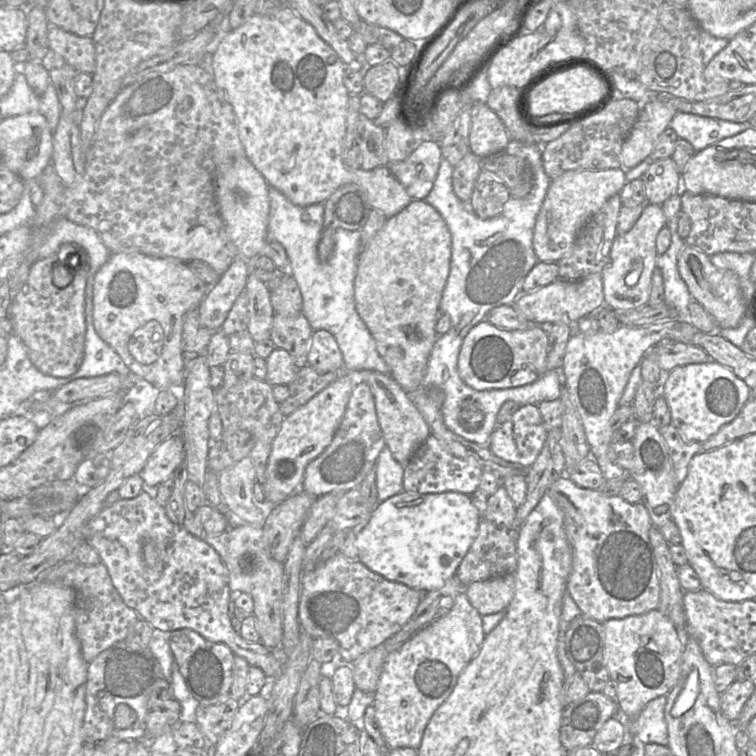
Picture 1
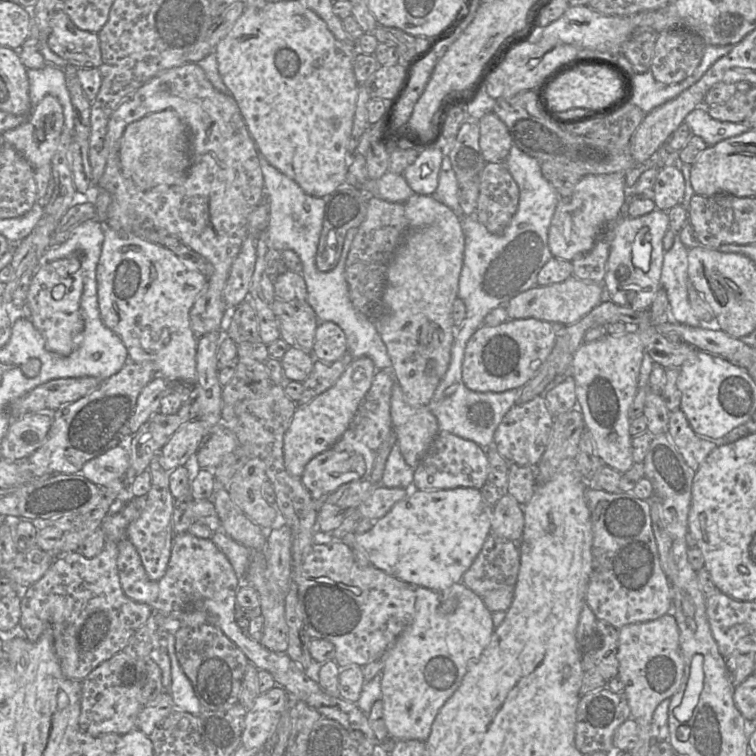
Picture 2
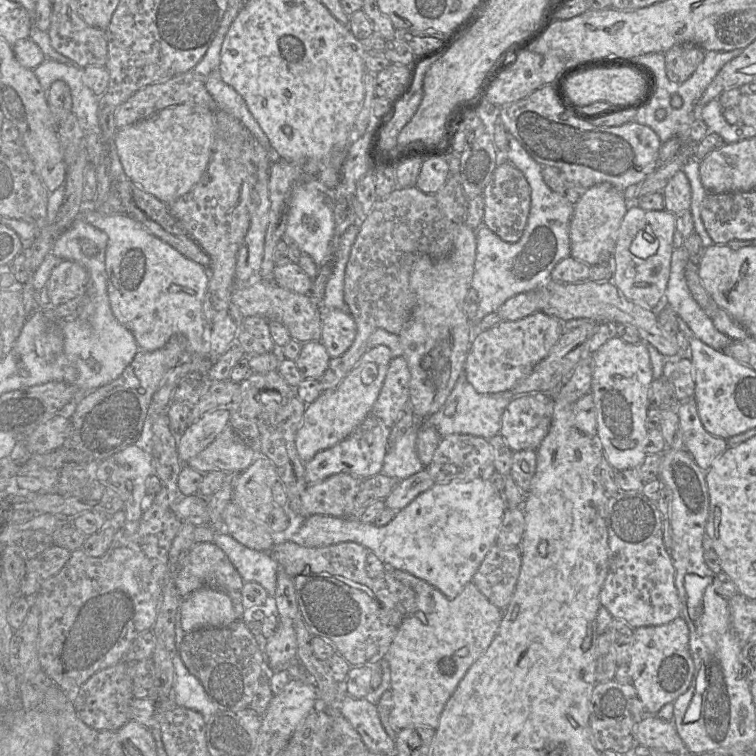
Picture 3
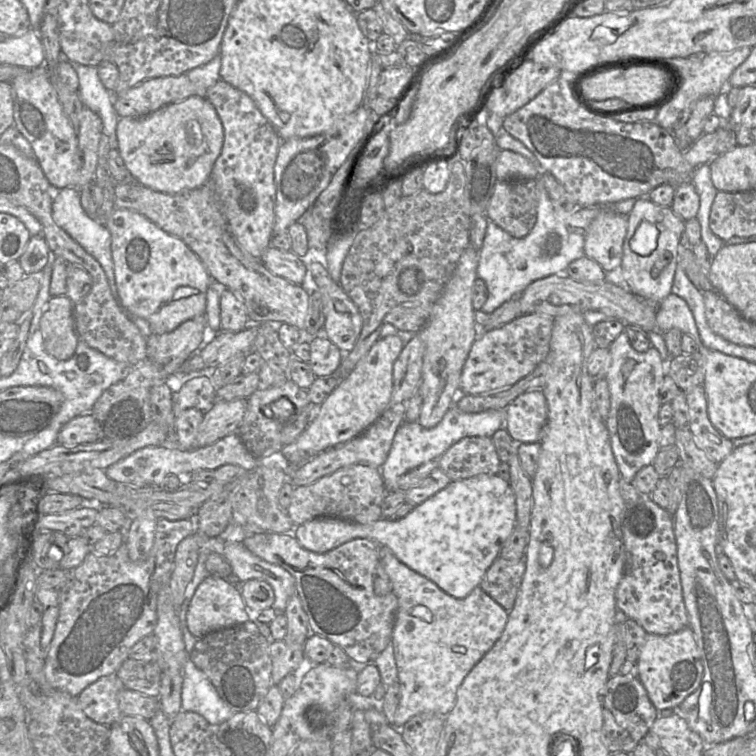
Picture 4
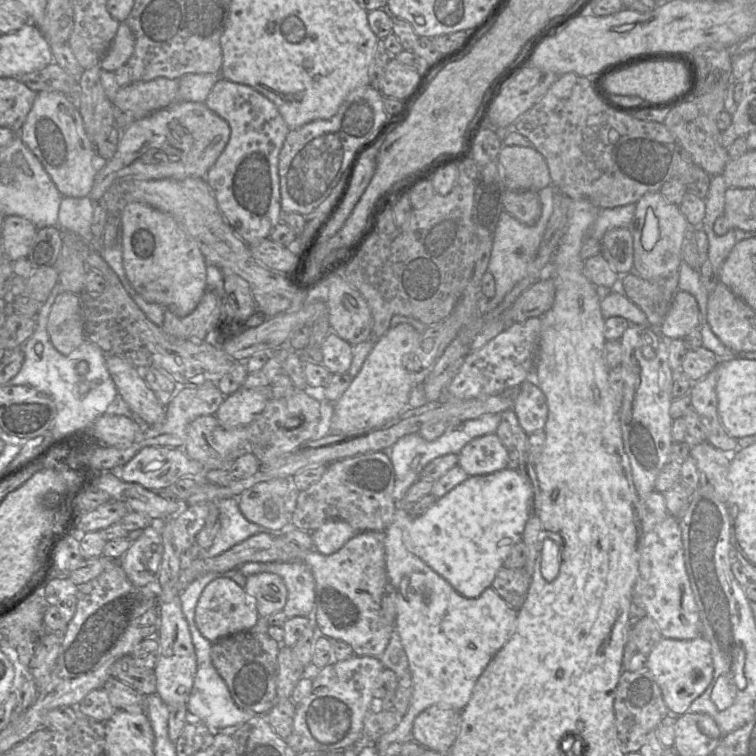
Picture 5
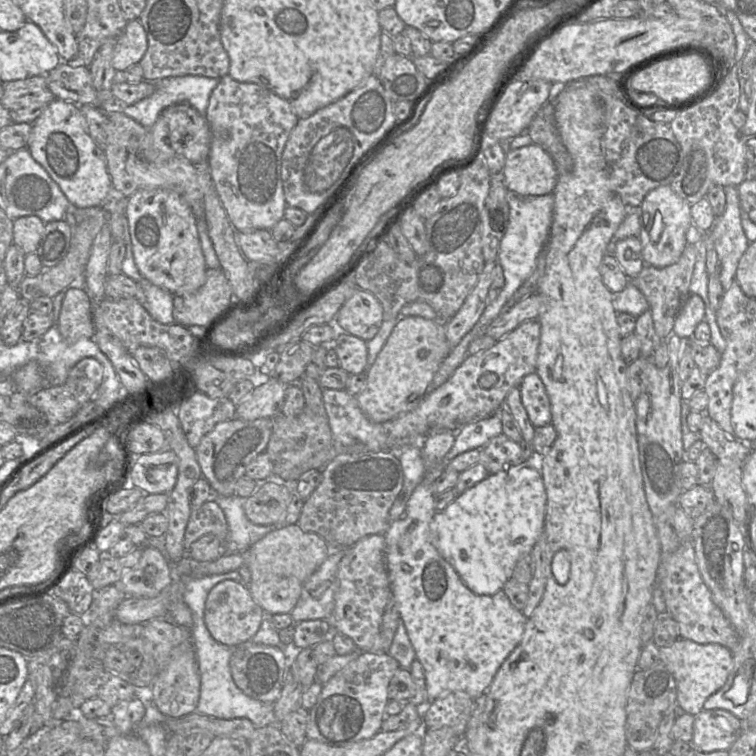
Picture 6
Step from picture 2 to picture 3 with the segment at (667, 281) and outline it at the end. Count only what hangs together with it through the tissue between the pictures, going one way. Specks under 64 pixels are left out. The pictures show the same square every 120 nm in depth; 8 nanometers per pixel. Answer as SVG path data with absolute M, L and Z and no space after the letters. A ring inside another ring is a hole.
M685 246L674 249L665 303L689 326L701 342L717 351L723 351L733 340L715 328L708 313L693 298L685 278L688 261Z

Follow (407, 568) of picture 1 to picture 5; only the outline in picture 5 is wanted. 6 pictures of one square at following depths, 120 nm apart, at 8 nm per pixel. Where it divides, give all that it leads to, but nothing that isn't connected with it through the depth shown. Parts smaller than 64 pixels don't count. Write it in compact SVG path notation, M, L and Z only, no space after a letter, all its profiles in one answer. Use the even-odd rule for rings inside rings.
M503 469L492 474L471 476L457 485L422 515L411 520L405 547L419 557L465 598L477 598L491 587L497 571L512 547L522 541L523 531L533 510L534 489L518 471ZM328 520L311 533L314 550L322 555L331 555L355 536L357 532L342 520Z

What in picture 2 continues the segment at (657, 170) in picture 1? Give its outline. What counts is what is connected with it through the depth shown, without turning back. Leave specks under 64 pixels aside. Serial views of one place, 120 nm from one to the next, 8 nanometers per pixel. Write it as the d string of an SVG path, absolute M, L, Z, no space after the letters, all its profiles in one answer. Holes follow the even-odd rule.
M678 164L660 168L653 186L653 201L657 209L665 212L682 204L685 195L685 180Z

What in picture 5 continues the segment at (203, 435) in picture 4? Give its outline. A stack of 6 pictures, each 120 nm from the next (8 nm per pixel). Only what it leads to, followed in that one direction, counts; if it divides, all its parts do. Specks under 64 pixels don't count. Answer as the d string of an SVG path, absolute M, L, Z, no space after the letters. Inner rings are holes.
M270 386L241 388L234 394L225 396L214 416L226 430L246 427L259 416L271 398Z

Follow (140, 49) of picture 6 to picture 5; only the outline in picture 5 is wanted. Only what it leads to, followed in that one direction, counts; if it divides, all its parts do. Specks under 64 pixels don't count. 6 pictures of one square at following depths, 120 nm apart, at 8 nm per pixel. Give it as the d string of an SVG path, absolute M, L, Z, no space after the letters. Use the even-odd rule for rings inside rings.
M122 22L113 38L108 50L100 59L99 65L104 71L114 72L126 65L135 46L134 35L129 26Z

